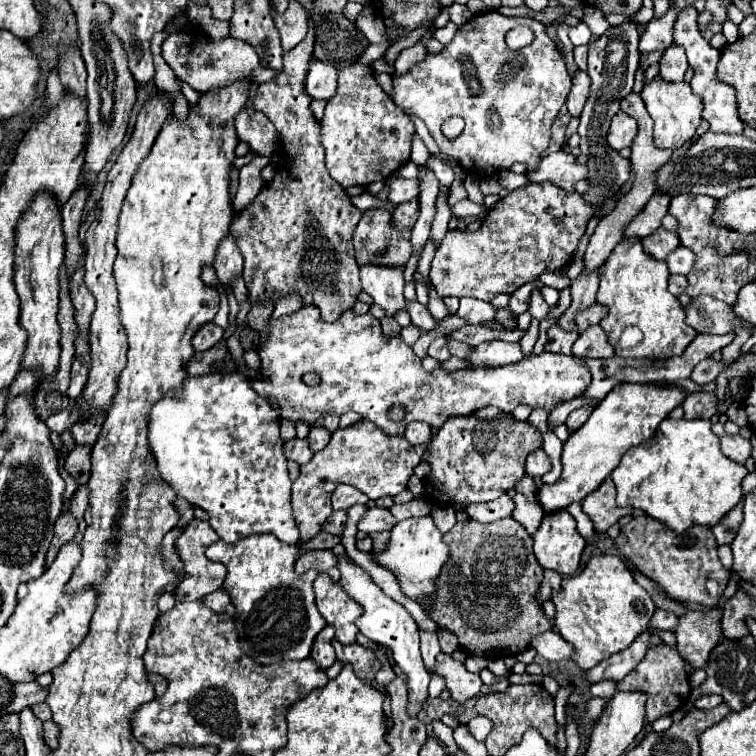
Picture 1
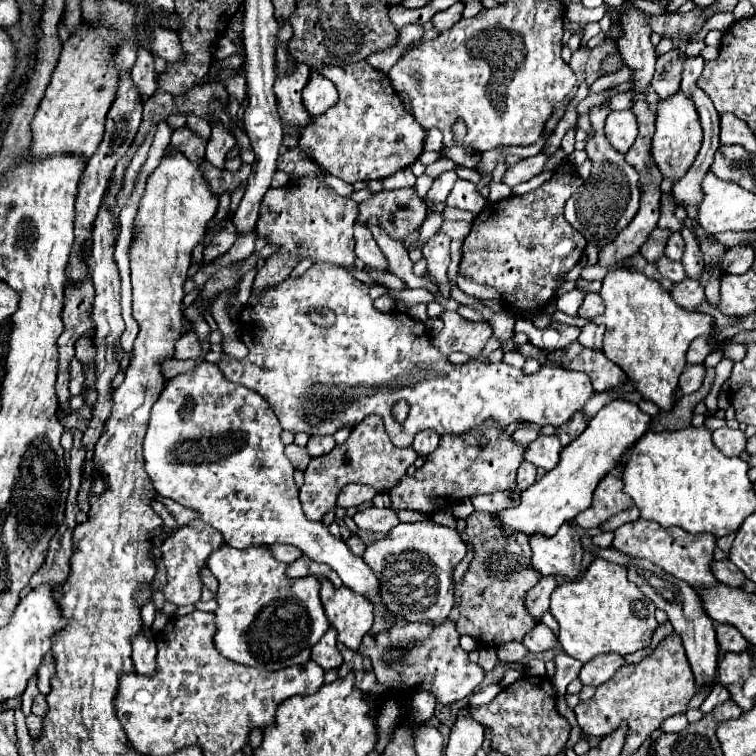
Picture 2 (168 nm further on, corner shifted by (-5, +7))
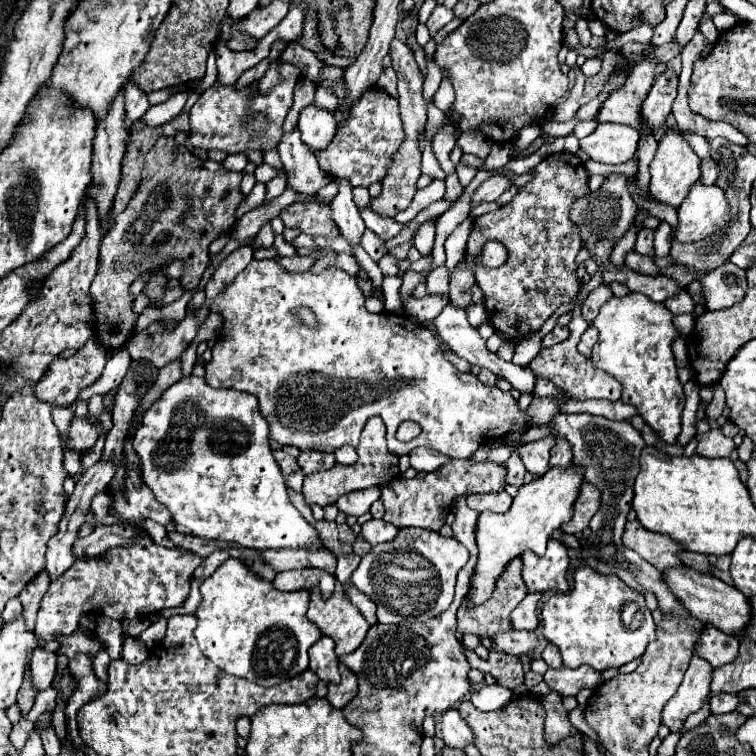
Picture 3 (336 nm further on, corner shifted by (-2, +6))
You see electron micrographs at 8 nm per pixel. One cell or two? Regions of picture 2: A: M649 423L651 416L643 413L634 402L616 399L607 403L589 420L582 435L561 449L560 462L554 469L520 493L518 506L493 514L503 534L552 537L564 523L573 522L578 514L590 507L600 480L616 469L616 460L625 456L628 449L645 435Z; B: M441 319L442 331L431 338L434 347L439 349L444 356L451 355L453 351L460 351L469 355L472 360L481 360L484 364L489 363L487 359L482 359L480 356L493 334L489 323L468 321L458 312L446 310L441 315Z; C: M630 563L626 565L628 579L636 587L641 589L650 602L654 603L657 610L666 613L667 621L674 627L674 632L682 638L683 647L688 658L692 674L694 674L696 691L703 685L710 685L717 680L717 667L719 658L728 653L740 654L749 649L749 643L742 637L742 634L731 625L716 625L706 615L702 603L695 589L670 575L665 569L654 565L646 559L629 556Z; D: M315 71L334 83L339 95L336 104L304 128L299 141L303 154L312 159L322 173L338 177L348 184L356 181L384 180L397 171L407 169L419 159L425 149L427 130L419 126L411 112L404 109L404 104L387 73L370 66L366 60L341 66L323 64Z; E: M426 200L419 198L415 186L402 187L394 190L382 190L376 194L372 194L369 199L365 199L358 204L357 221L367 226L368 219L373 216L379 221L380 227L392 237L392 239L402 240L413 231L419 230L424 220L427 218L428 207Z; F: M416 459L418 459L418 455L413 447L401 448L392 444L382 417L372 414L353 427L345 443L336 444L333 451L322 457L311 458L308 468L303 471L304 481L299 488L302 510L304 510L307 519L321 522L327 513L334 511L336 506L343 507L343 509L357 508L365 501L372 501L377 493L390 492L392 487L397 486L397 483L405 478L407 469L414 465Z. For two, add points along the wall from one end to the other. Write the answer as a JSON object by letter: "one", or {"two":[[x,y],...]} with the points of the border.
{"A":"one","B":"one","C":{"two":[[716,625],[714,632],[720,656]]},"D":"one","E":"one","F":{"two":[[377,492],[369,485],[348,483],[337,494],[337,505]]}}

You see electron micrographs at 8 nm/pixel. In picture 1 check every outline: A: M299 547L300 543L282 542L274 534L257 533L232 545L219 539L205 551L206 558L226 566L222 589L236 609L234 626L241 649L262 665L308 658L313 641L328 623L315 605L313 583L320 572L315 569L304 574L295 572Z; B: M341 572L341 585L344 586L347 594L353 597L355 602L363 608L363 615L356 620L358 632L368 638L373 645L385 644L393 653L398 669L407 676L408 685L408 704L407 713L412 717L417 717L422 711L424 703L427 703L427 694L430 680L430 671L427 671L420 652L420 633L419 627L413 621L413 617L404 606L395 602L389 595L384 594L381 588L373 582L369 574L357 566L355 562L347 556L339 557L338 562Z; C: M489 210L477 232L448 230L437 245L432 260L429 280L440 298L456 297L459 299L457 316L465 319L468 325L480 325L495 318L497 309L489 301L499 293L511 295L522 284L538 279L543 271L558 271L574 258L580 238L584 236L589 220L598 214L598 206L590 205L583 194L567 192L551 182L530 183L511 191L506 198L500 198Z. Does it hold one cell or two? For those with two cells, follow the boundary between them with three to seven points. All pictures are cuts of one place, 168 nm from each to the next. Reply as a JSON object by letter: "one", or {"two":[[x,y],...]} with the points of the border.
{"A":"one","B":"one","C":{"two":[[458,298],[462,295],[468,295],[488,300]]}}

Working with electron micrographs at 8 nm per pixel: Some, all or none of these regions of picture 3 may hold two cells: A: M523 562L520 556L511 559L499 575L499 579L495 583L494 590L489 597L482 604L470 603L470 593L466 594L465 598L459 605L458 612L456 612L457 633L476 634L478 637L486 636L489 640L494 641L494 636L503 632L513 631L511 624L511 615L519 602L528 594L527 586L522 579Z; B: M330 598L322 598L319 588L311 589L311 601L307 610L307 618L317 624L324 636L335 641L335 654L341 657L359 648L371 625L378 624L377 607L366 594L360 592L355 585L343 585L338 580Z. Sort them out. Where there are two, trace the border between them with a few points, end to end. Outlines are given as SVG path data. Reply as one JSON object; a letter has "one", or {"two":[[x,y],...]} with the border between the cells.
{"A":"one","B":{"two":[[344,585],[345,595],[370,625]]}}

